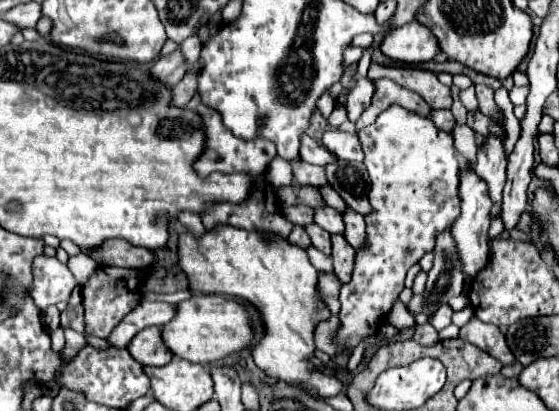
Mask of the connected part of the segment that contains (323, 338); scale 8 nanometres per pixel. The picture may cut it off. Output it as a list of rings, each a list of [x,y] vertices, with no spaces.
[[[331,316],[327,318],[325,322],[317,324],[317,330],[315,330],[315,348],[329,354],[329,356],[335,356],[337,354],[337,346],[331,342],[333,334],[337,332],[337,326],[339,326],[339,320],[337,316]]]

